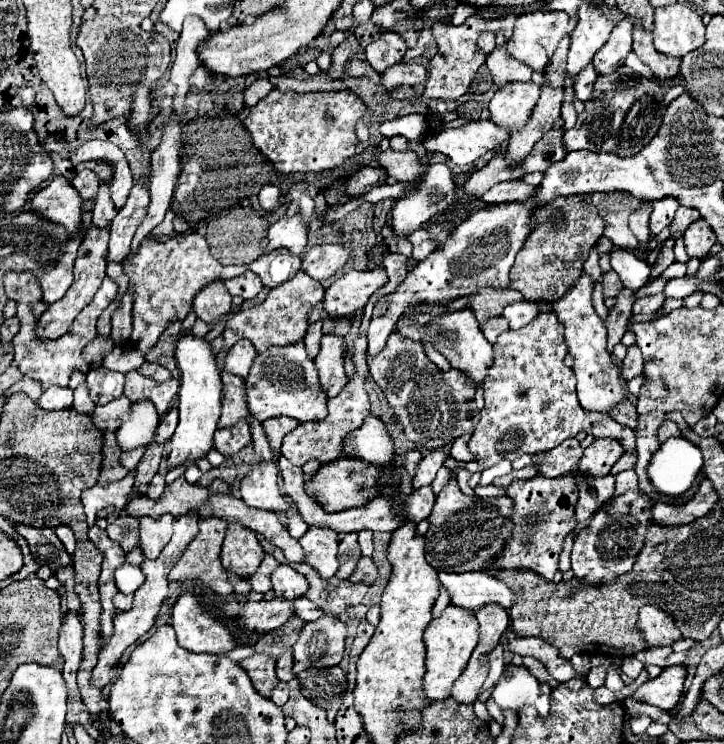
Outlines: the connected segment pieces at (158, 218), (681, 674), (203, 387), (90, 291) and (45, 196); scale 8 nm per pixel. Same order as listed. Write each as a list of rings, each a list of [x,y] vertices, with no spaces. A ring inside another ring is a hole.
[[[172,117],[168,127],[164,127],[164,137],[162,137],[162,143],[160,147],[152,153],[152,177],[150,177],[150,205],[148,205],[148,213],[144,217],[144,221],[140,223],[136,235],[134,235],[134,241],[132,241],[132,255],[138,251],[140,243],[150,235],[150,231],[162,223],[168,207],[170,207],[170,201],[172,201],[172,191],[176,187],[176,181],[178,181],[178,173],[180,173],[180,151],[182,151],[182,137],[180,137],[180,117]]]
[[[672,665],[672,667],[666,667],[660,677],[656,679],[648,679],[646,683],[642,683],[632,699],[636,701],[642,701],[642,703],[648,703],[648,705],[656,705],[660,709],[666,709],[666,711],[672,711],[682,693],[684,693],[684,681],[686,681],[686,665]]]
[[[192,333],[180,335],[176,345],[176,361],[180,373],[180,421],[172,435],[172,453],[168,457],[168,469],[176,469],[186,461],[196,463],[204,459],[214,449],[214,431],[218,429],[218,419],[222,413],[220,397],[222,397],[222,381],[220,369],[216,367],[216,357],[210,351],[210,343],[206,339],[198,339]]]
[[[88,227],[86,229],[86,237],[80,245],[80,251],[78,251],[78,257],[76,257],[76,265],[74,265],[74,283],[72,287],[68,289],[68,293],[48,305],[48,311],[38,319],[38,325],[36,325],[36,337],[40,341],[48,341],[48,339],[56,339],[56,337],[62,337],[72,321],[76,319],[76,315],[92,301],[92,297],[96,295],[96,291],[100,289],[102,285],[102,279],[106,277],[106,253],[108,253],[108,235],[110,235],[110,229],[98,229],[98,227]]]
[[[54,177],[48,187],[34,195],[32,211],[64,225],[70,233],[80,231],[80,219],[84,219],[82,197],[64,177]]]

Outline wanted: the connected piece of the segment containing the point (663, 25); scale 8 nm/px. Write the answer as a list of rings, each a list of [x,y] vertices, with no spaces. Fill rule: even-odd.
[[[670,5],[656,9],[654,47],[670,57],[684,57],[686,53],[704,45],[702,17],[686,5]]]

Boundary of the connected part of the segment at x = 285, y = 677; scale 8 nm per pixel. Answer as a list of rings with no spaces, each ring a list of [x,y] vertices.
[[[290,649],[276,661],[276,675],[280,681],[292,681],[296,675],[292,673],[292,653]]]

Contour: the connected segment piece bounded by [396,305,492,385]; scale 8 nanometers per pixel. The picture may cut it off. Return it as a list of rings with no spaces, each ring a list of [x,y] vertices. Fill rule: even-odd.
[[[418,305],[418,307],[408,307],[406,313],[410,313],[412,309],[420,309],[422,313],[430,313],[430,315],[434,315],[434,319],[428,325],[420,327],[420,325],[414,323],[414,319],[406,317],[406,319],[398,321],[396,331],[402,333],[404,337],[414,339],[414,341],[422,341],[422,343],[430,341],[450,361],[450,365],[454,369],[458,369],[466,375],[466,379],[472,385],[482,385],[484,377],[488,375],[488,365],[492,365],[492,345],[482,335],[474,313],[472,311],[452,311],[452,313],[448,313],[446,305]]]

